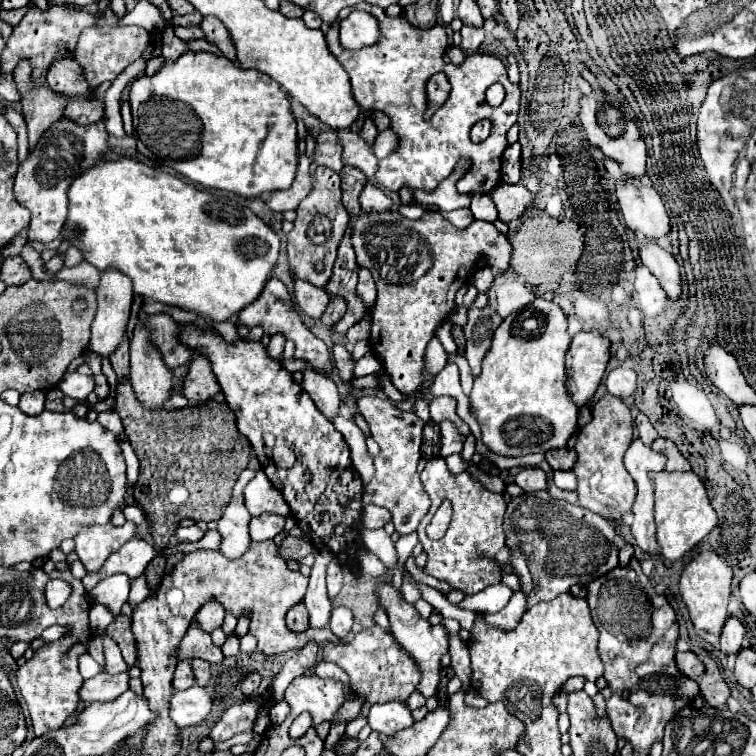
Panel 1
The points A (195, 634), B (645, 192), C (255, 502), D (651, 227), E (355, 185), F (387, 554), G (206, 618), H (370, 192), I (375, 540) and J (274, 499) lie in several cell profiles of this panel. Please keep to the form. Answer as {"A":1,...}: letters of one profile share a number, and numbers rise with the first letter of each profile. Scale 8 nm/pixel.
{"A":1,"B":2,"C":3,"D":2,"E":4,"F":5,"G":6,"H":7,"I":5,"J":3}

